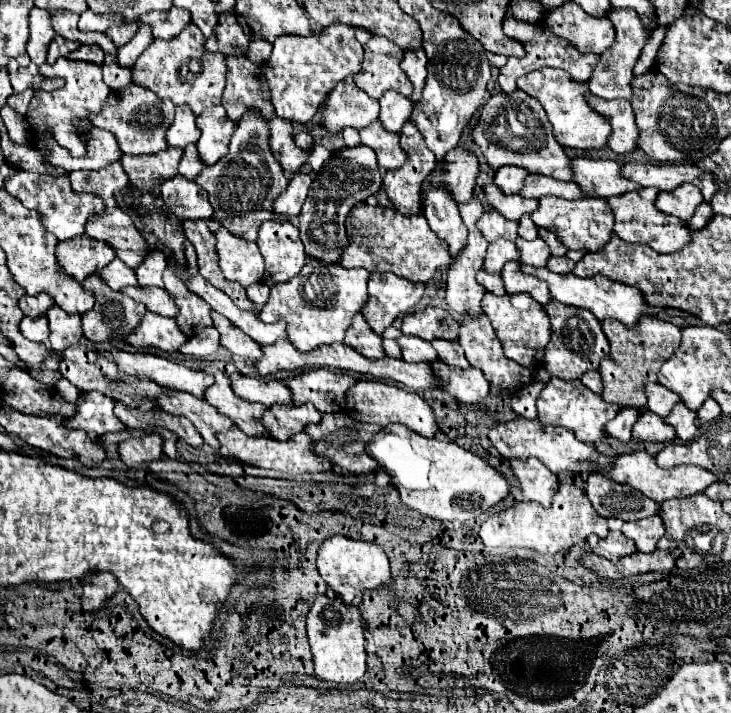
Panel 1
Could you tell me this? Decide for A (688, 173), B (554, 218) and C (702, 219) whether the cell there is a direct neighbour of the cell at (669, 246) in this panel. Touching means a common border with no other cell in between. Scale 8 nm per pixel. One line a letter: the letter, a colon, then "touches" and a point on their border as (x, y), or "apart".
A: touches (651, 186)
B: touches (612, 214)
C: touches (686, 226)

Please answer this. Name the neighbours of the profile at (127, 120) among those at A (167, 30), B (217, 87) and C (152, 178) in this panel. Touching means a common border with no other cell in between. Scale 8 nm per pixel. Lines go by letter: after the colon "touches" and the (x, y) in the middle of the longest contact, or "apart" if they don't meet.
A: apart
B: touches (155, 93)
C: touches (145, 154)

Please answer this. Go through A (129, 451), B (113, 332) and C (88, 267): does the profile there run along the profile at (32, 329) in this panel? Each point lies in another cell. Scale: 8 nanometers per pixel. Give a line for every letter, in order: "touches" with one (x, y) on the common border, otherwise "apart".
A: apart
B: apart
C: apart

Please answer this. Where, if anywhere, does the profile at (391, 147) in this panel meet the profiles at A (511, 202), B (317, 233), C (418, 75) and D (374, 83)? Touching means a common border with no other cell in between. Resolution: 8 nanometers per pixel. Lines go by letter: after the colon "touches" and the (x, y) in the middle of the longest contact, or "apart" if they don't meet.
A: apart
B: touches (374, 154)
C: apart
D: apart

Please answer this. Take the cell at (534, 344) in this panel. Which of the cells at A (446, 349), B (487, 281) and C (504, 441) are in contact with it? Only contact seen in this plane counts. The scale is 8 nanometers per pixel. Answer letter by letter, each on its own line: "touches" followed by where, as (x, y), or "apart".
A: apart
B: touches (495, 294)
C: apart

